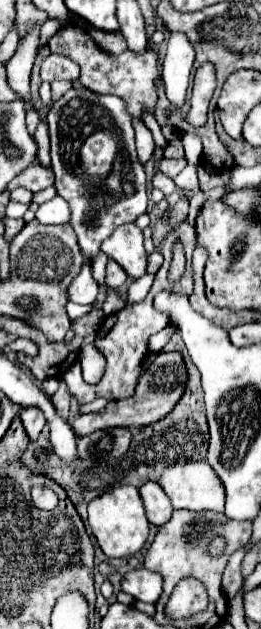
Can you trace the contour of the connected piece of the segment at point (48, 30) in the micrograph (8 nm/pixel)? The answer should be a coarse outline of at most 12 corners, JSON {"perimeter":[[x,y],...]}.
{"perimeter":[[49,18],[41,26],[41,44],[47,44],[47,38],[59,30],[59,20]]}

